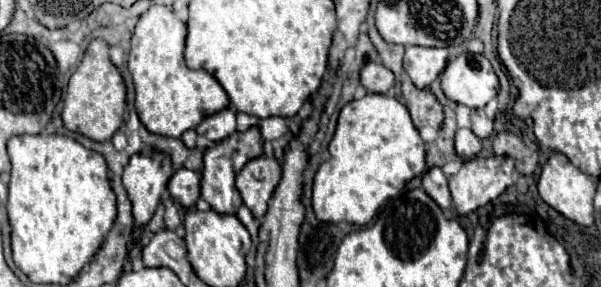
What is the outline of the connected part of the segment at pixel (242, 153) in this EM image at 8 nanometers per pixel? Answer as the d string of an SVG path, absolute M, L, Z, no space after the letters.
M250 126L246 132L234 132L204 152L202 196L212 210L220 214L236 214L238 206L242 204L242 198L234 186L234 178L252 158L260 158L260 156L264 156L264 138L258 126Z

